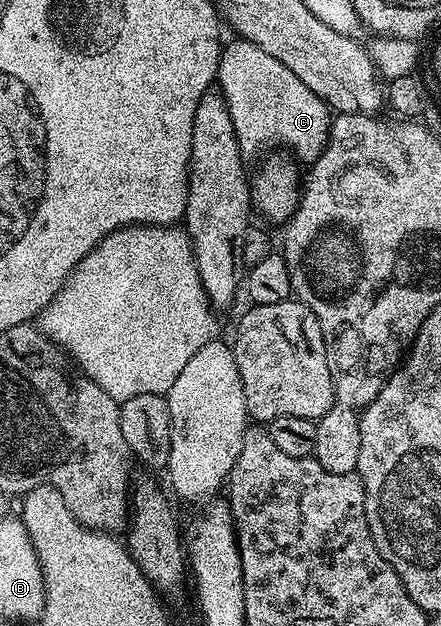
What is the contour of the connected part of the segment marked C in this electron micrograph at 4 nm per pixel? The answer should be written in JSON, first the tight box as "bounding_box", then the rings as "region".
{"bounding_box":[216,37,334,160],"region":[[[240,37],[234,40],[234,43],[226,42],[222,46],[216,82],[231,115],[242,156],[261,157],[270,149],[294,147],[298,160],[319,158],[329,140],[329,126],[334,121],[331,108],[311,93],[311,89],[283,65],[283,61],[275,61],[271,53],[259,49],[259,45],[251,41]]]}

